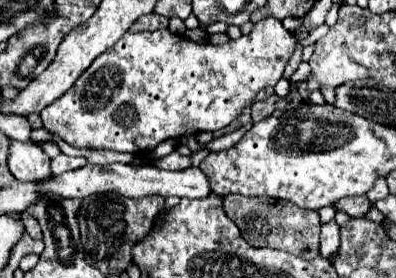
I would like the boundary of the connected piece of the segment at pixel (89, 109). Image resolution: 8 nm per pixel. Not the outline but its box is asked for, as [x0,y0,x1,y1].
[40,17,296,155]

